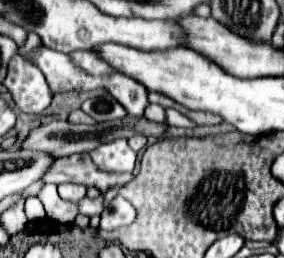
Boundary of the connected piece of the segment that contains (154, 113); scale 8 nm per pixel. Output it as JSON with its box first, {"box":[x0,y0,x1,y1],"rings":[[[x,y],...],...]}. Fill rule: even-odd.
{"box":[145,104,167,124],"rings":[[[149,104],[145,108],[145,118],[151,122],[159,122],[159,124],[165,124],[165,120],[167,120],[163,106],[157,106],[157,104]]]}

